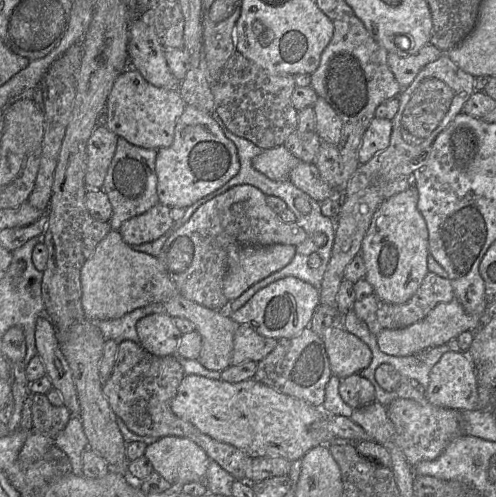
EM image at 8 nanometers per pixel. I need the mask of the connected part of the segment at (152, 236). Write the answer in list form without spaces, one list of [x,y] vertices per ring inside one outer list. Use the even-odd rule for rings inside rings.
[[[157,203],[148,211],[126,220],[119,229],[122,239],[129,246],[152,242],[174,226],[170,207]]]

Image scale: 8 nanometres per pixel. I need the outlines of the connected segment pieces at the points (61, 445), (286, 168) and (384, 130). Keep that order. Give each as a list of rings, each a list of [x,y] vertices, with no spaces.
[[[72,416],[65,428],[54,438],[53,444],[68,456],[72,473],[76,476],[82,476],[83,455],[88,447],[88,440],[80,418]]]
[[[284,145],[263,150],[252,159],[252,166],[271,180],[289,180],[291,170],[299,163]]]
[[[374,117],[362,137],[358,152],[360,165],[368,162],[376,153],[389,146],[391,132],[391,120]]]

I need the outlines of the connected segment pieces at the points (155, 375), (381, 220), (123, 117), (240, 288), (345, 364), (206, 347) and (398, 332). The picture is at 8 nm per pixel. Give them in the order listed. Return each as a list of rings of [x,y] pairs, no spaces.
[[[123,340],[118,344],[116,361],[111,375],[103,382],[102,391],[116,416],[126,427],[140,436],[164,437],[178,436],[188,438],[205,450],[208,457],[230,473],[235,480],[246,481],[246,474],[252,464],[252,457],[244,451],[227,443],[220,442],[202,433],[198,428],[173,413],[171,401],[176,396],[178,387],[186,373],[175,355],[157,356],[146,351],[140,343]]]
[[[414,185],[387,198],[375,212],[370,227],[362,241],[365,279],[373,286],[374,293],[392,304],[407,302],[418,290],[429,272],[427,224],[417,208],[418,191]]]
[[[128,67],[118,76],[107,98],[104,126],[133,145],[158,150],[173,144],[175,126],[185,107],[177,88],[154,86]]]
[[[229,246],[227,252],[228,271],[222,289],[232,301],[255,283],[287,266],[296,253],[296,246]]]
[[[332,325],[326,330],[324,343],[332,375],[341,379],[360,373],[371,363],[369,346],[341,325]]]
[[[181,294],[173,297],[164,305],[169,316],[185,318],[194,324],[195,331],[202,338],[202,349],[197,360],[204,367],[212,371],[222,372],[231,365],[234,336],[240,326],[238,322],[232,320],[223,312],[204,307],[184,298]]]
[[[457,298],[451,302],[439,303],[422,320],[400,329],[386,329],[377,336],[379,349],[393,356],[410,356],[424,349],[447,344],[465,331],[476,331],[480,320],[468,314]]]

